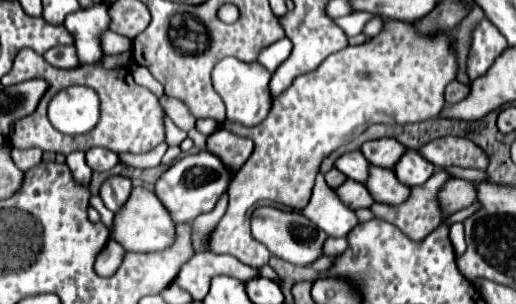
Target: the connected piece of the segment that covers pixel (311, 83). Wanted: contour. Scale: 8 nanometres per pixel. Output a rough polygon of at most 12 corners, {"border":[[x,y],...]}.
{"border":[[385,20],[277,96],[209,250],[271,254],[253,204],[303,210],[319,164],[369,124],[445,108],[451,36]]}

